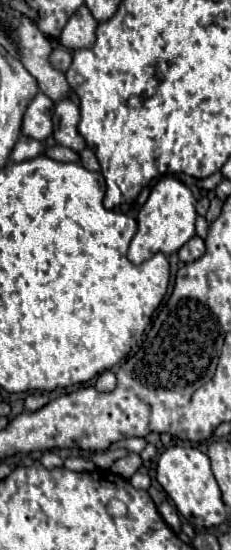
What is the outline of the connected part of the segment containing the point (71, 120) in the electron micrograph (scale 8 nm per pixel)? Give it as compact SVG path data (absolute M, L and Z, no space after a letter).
M71 99L57 101L53 113L53 137L57 143L79 153L81 149L85 149L85 139L77 133L77 123L79 107Z

